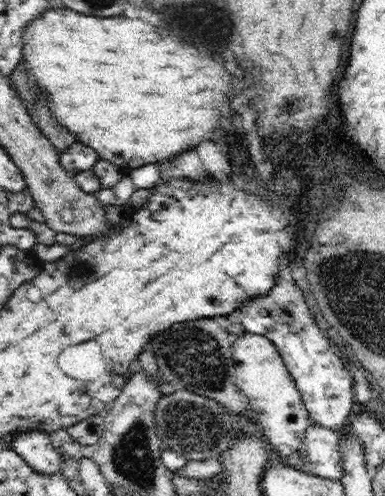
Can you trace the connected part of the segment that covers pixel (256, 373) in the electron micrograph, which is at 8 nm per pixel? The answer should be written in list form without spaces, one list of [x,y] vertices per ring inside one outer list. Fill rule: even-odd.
[[[246,330],[236,338],[233,345],[235,384],[248,397],[251,410],[257,415],[257,425],[273,450],[287,458],[298,451],[303,443],[310,422],[308,410],[272,340]]]

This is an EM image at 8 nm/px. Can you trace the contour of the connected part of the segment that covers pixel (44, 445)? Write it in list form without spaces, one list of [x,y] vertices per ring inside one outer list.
[[[38,430],[24,431],[10,438],[9,444],[39,474],[54,476],[54,472],[61,470],[61,455],[52,447],[51,433]]]

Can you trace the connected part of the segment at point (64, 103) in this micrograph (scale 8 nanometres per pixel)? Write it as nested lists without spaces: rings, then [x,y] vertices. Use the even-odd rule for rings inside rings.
[[[67,7],[56,8],[56,10],[49,8],[45,12],[38,14],[36,18],[33,18],[25,28],[23,32],[23,48],[24,66],[28,70],[28,76],[32,76],[36,86],[38,86],[38,90],[42,90],[48,96],[48,104],[50,104],[50,110],[56,116],[56,120],[74,133],[81,144],[94,149],[99,159],[107,160],[118,168],[126,166],[126,168],[134,169],[145,164],[154,164],[154,162],[170,158],[170,156],[174,156],[178,152],[184,152],[186,148],[198,146],[204,138],[208,138],[210,128],[214,128],[218,124],[218,116],[220,116],[218,104],[224,98],[228,102],[228,98],[234,92],[232,76],[228,74],[228,70],[224,68],[222,62],[214,60],[212,56],[202,56],[200,58],[200,52],[194,46],[190,46],[190,44],[184,46],[180,36],[166,34],[164,28],[160,30],[160,36],[158,36],[158,28],[144,32],[144,22],[138,20],[138,18],[136,20],[130,20],[130,18],[124,18],[124,16],[96,18],[96,16],[80,14]]]

